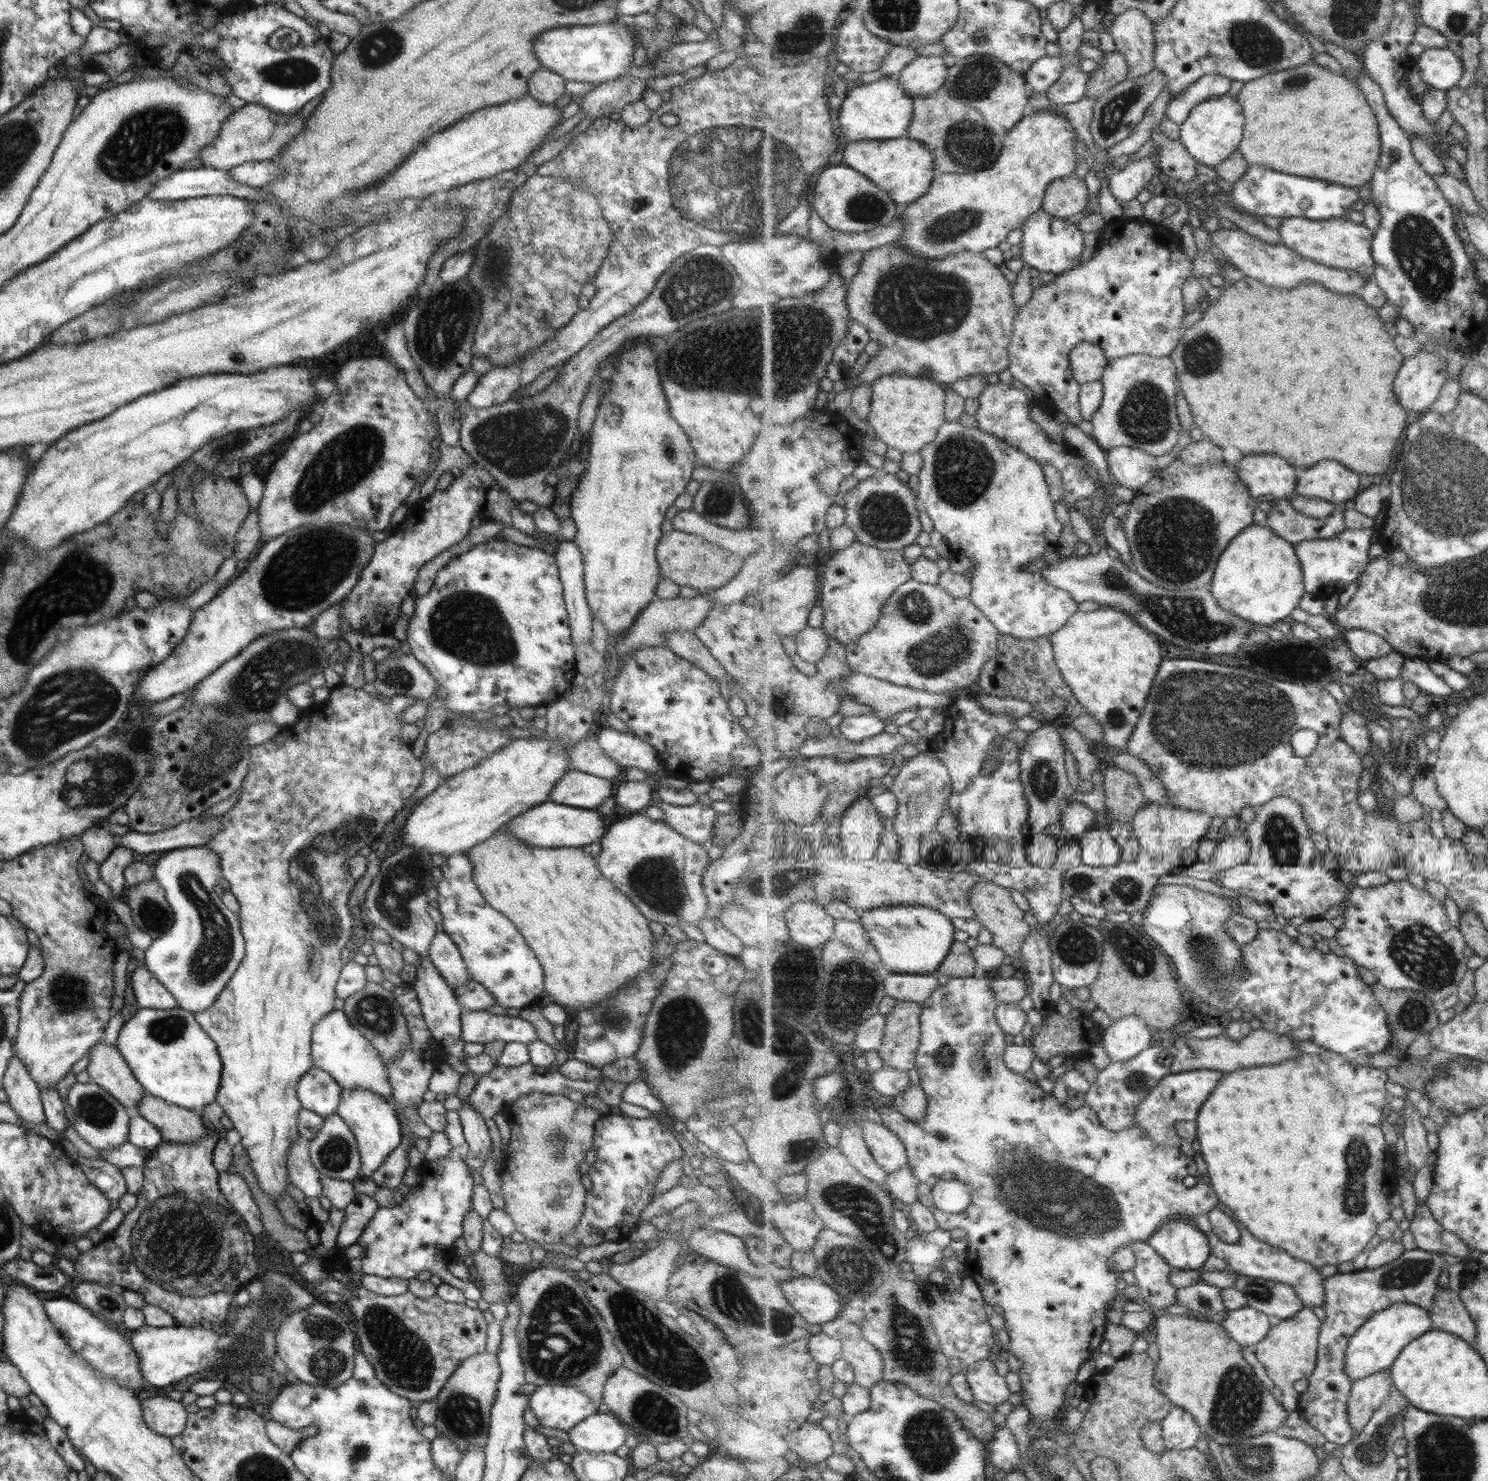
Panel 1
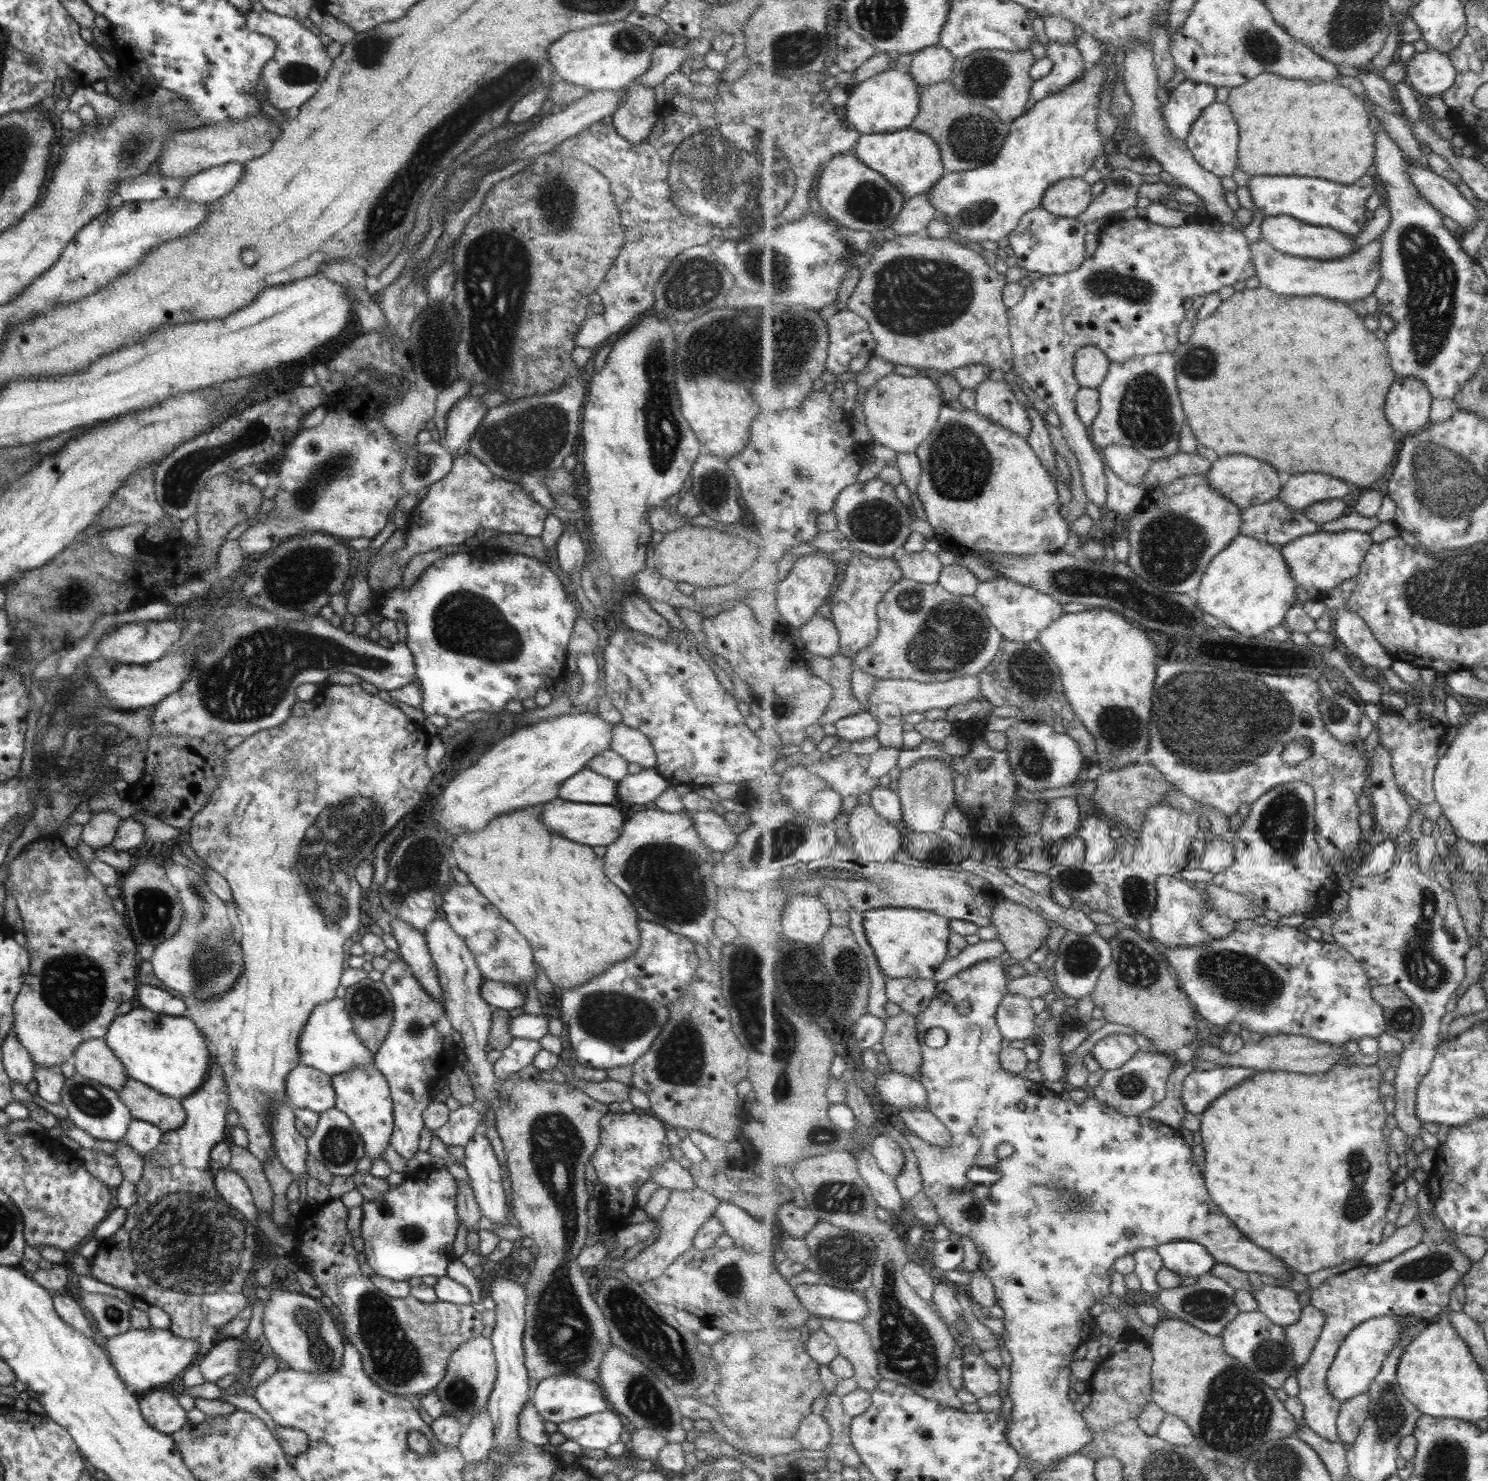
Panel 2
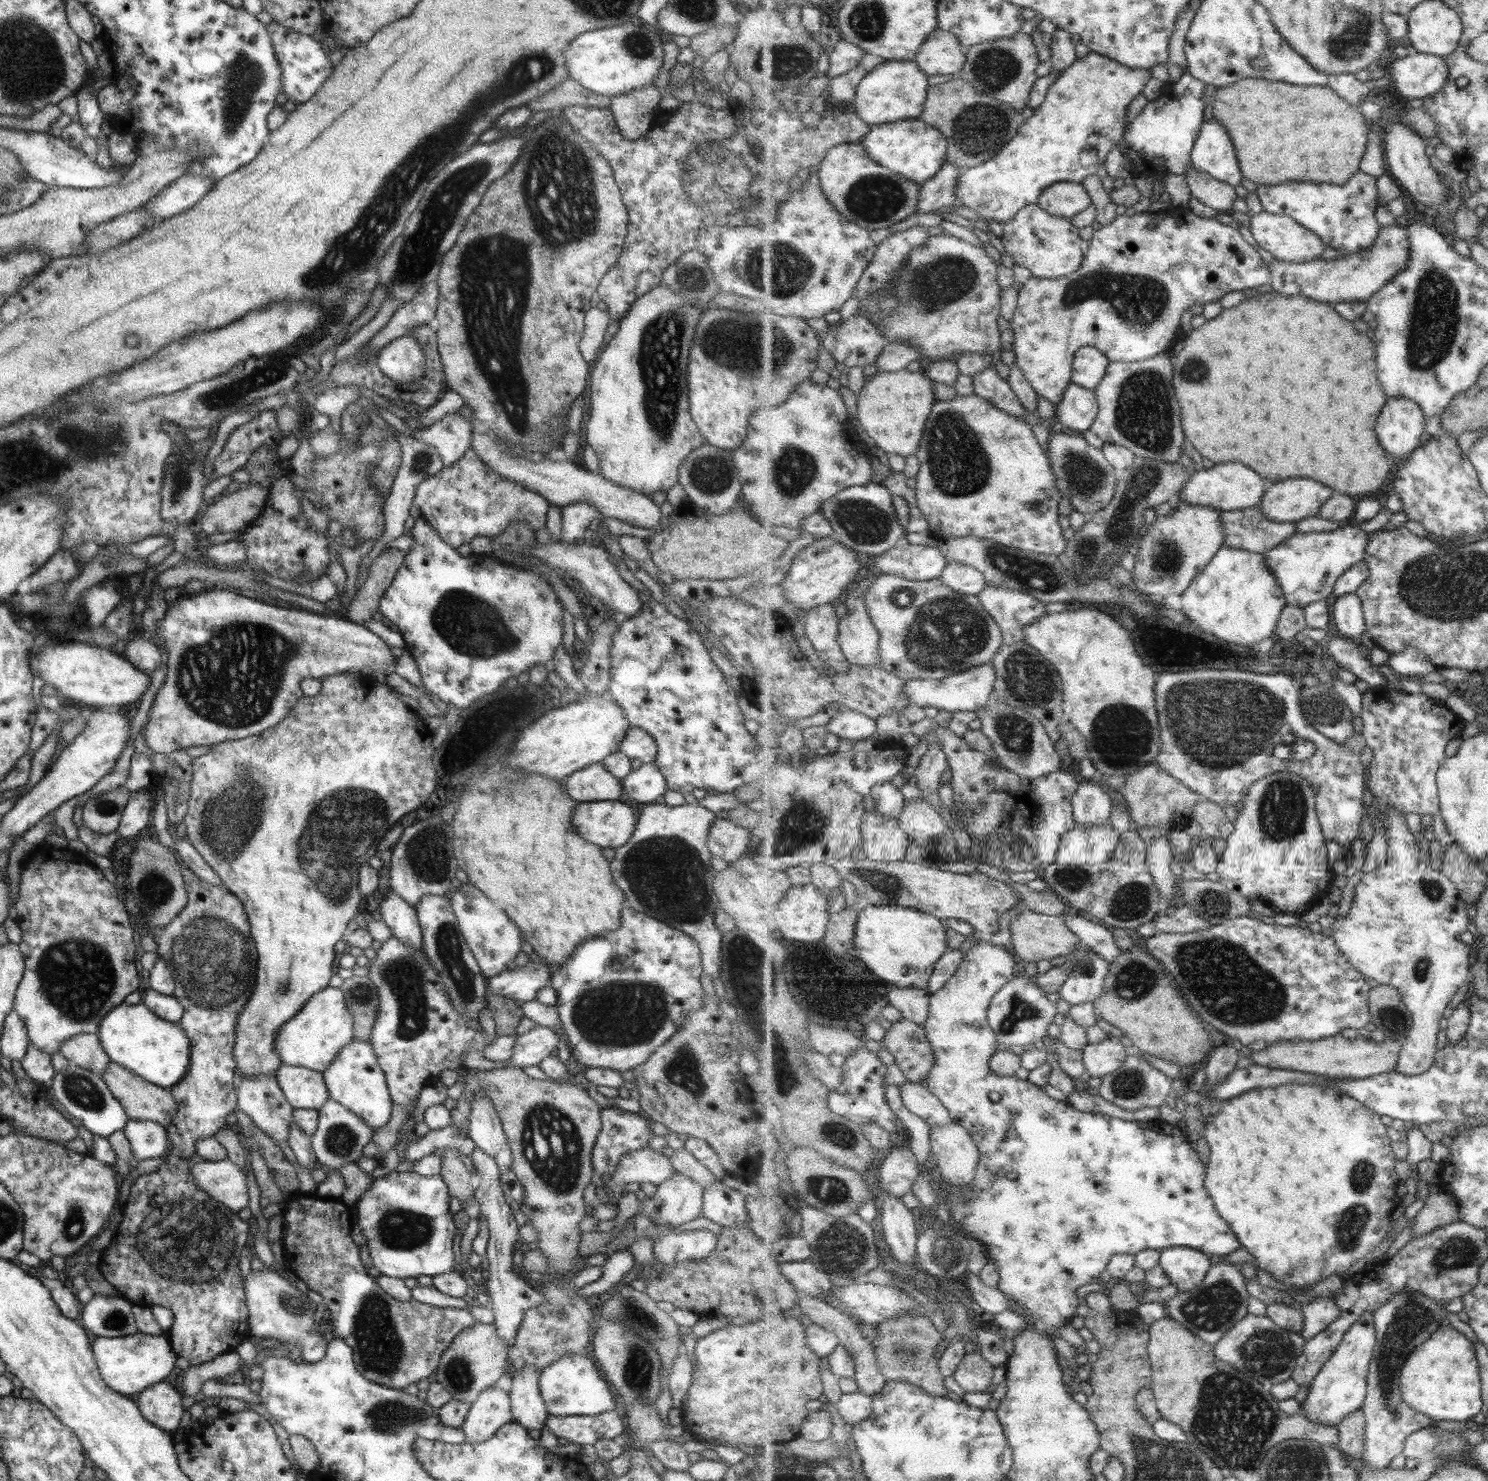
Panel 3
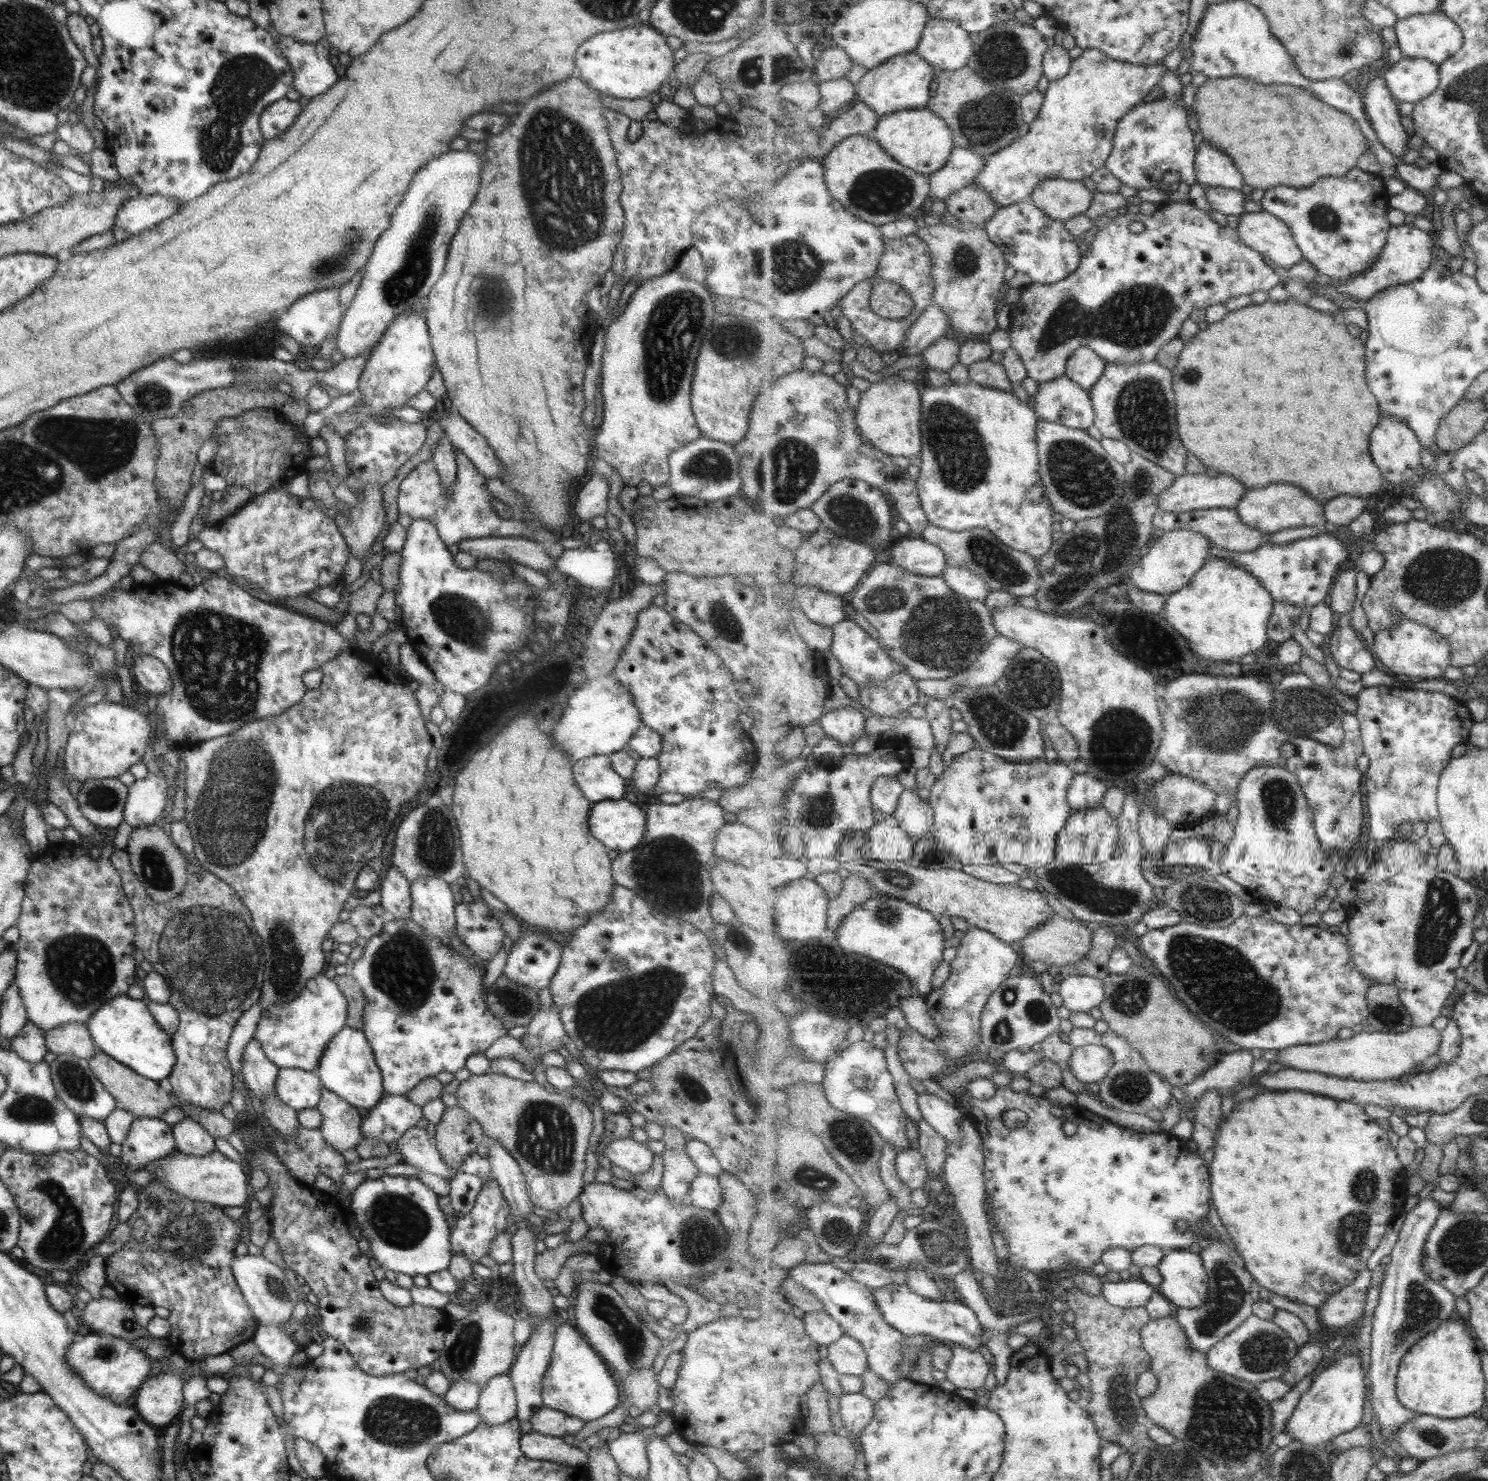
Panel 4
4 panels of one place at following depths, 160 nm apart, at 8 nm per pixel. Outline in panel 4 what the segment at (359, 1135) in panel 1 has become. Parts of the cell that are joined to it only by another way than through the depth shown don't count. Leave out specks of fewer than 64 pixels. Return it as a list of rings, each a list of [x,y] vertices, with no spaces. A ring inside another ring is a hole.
[[[343,1025],[331,1038],[325,1043],[321,1051],[315,1073],[318,1075],[320,1084],[347,1102],[355,1109],[363,1108],[365,1110],[373,1109],[373,1106],[379,1104],[383,1094],[382,1076],[380,1070],[374,1061],[374,1056],[362,1029],[354,1029]]]

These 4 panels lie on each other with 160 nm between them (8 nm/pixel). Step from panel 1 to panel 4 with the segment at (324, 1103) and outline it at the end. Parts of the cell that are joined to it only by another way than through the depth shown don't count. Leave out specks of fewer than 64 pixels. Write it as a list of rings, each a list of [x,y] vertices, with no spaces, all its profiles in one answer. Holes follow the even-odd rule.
[[[279,1068],[273,1085],[277,1099],[295,1112],[315,1108],[321,1087],[315,1071],[297,1068]]]

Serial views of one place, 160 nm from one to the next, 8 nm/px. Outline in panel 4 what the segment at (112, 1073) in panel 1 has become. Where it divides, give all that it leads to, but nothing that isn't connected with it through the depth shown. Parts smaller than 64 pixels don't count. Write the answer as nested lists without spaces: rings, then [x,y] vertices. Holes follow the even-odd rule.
[[[68,1022],[46,1030],[43,1038],[46,1050],[53,1054],[72,1054],[88,1061],[95,1052],[88,1030],[80,1022]]]

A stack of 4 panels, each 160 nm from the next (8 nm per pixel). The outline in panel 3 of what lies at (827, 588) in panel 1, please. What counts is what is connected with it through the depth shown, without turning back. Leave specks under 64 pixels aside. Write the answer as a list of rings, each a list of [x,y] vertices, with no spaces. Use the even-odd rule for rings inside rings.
[[[880,574],[865,576],[862,582],[858,582],[858,586],[855,586],[855,589],[850,591],[850,593],[847,594],[847,598],[843,600],[848,612],[846,617],[840,620],[841,649],[849,663],[861,667],[879,666],[879,663],[881,663],[881,658],[879,658],[880,631],[875,627],[869,615],[869,608],[866,605],[866,592],[871,585],[874,585],[874,580],[879,575]]]

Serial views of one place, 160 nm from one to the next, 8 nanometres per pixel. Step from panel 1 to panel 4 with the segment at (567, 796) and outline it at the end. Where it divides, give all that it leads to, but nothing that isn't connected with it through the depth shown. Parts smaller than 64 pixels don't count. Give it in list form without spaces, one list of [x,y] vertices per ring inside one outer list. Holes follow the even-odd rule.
[[[597,754],[572,763],[574,781],[592,803],[619,800],[625,792],[623,779],[613,772],[609,762],[609,755]]]

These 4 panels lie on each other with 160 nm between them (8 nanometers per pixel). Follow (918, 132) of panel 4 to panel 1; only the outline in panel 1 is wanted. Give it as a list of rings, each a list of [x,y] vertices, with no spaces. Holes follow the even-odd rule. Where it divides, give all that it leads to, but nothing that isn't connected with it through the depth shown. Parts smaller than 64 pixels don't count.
[[[908,136],[891,140],[850,142],[843,150],[845,152],[843,152],[844,156],[840,163],[865,174],[865,177],[886,190],[885,192],[893,198],[900,212],[904,212],[911,203],[925,197],[938,174],[931,150],[919,140],[913,140]]]

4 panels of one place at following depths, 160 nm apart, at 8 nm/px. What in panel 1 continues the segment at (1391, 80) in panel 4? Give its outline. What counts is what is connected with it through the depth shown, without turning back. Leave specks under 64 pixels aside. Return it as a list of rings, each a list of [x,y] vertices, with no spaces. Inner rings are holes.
[[[1447,47],[1425,48],[1416,61],[1424,82],[1438,90],[1458,86],[1464,76],[1464,62]]]

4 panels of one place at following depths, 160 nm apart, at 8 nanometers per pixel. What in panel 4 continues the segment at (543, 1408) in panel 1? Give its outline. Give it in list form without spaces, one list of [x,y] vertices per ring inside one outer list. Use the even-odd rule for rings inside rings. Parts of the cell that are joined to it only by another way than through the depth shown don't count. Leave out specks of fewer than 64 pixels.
[[[570,1323],[554,1330],[554,1343],[547,1373],[541,1383],[542,1406],[583,1421],[605,1416],[621,1404],[617,1380],[601,1357],[588,1345],[581,1333]]]

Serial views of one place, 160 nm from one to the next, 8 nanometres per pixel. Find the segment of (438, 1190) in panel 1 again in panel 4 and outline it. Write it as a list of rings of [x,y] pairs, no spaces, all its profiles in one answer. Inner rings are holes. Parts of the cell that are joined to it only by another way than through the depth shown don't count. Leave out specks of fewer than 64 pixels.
[[[383,1175],[374,1180],[365,1179],[350,1195],[348,1211],[361,1229],[361,1236],[369,1243],[367,1257],[376,1260],[383,1270],[393,1270],[407,1276],[427,1276],[446,1268],[451,1258],[449,1226],[437,1206],[437,1195],[416,1178]]]

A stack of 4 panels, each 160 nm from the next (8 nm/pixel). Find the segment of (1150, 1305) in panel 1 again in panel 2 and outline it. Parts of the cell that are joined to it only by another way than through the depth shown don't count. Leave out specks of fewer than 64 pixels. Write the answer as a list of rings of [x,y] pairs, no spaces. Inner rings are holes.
[[[1143,1248],[1132,1254],[1136,1260],[1134,1273],[1141,1282],[1141,1288],[1149,1294],[1155,1296],[1162,1289],[1156,1276],[1161,1269],[1164,1269],[1164,1258],[1157,1249]]]

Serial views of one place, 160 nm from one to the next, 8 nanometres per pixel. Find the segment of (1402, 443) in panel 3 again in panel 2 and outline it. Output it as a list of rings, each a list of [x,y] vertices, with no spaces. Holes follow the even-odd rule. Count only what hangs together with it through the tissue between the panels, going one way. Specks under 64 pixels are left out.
[[[1401,376],[1393,384],[1393,390],[1387,398],[1387,414],[1389,422],[1402,437],[1420,432],[1431,423],[1432,392],[1424,380]]]

